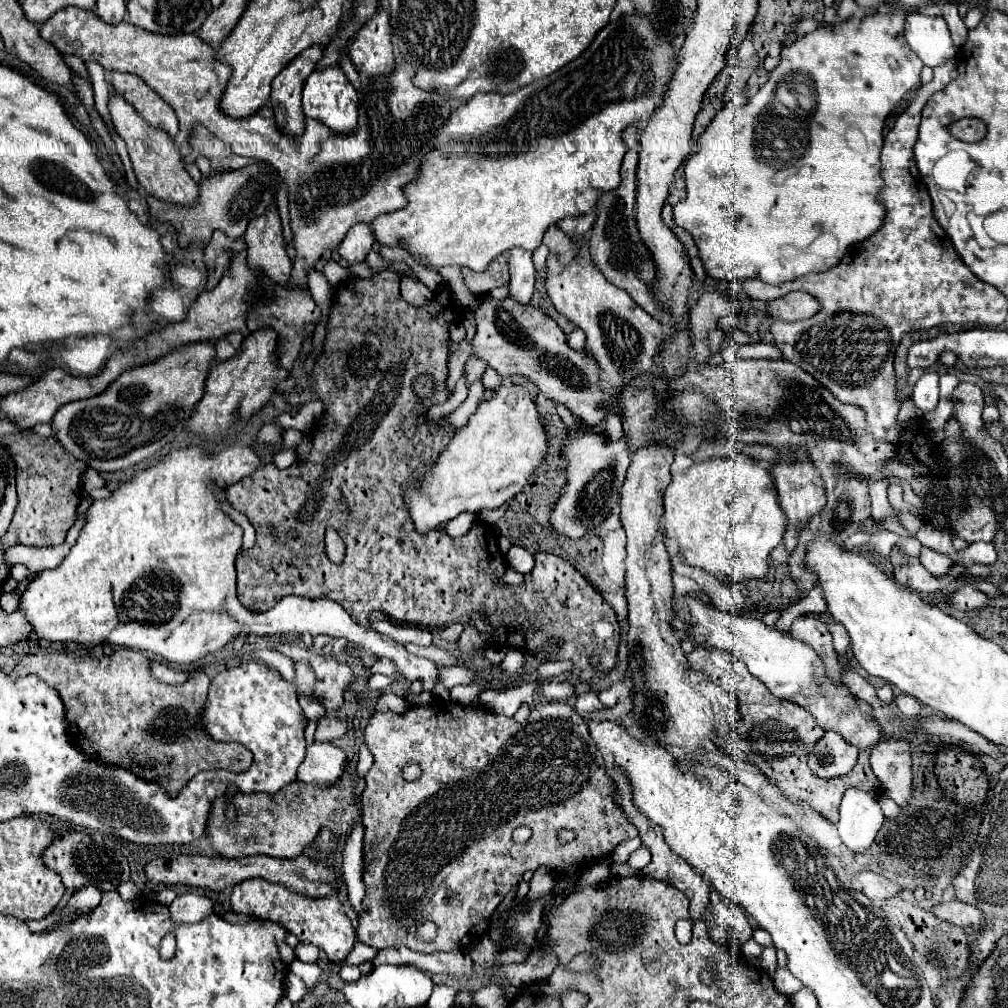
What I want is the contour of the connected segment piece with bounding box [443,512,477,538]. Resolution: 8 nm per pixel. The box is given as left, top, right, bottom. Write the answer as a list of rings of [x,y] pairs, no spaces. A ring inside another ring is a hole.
[[[463,512],[463,514],[455,516],[453,520],[449,520],[449,522],[443,526],[443,530],[445,530],[449,536],[453,536],[453,538],[463,536],[463,534],[473,526],[475,518],[477,518],[477,516],[475,516],[473,512]]]

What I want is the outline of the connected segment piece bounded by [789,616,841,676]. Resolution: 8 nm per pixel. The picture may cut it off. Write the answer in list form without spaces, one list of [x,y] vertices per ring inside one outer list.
[[[801,616],[791,624],[789,634],[797,636],[799,640],[805,640],[825,660],[825,668],[829,668],[829,676],[841,674],[837,652],[833,648],[833,640],[825,622],[813,616]]]

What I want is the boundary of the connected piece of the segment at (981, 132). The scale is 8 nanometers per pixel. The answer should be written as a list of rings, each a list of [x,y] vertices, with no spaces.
[[[961,118],[949,126],[949,132],[963,142],[979,142],[985,136],[985,124],[977,118]]]

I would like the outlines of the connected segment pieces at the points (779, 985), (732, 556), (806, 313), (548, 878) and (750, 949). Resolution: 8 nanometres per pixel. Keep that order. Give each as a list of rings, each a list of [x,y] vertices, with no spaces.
[[[777,966],[773,980],[775,980],[775,988],[777,988],[781,994],[785,994],[785,996],[795,994],[795,992],[799,992],[799,990],[803,988],[803,984],[801,984],[785,966]]]
[[[745,454],[695,462],[685,472],[675,474],[673,482],[665,490],[663,506],[667,536],[679,542],[685,562],[701,566],[709,574],[731,578],[733,582],[743,578],[763,578],[769,568],[769,552],[781,542],[787,530],[787,516],[779,506],[771,472]]]
[[[789,292],[777,300],[767,302],[767,318],[781,322],[797,322],[811,318],[819,310],[817,300],[807,292]]]
[[[537,868],[531,882],[529,882],[529,894],[527,894],[527,904],[539,900],[541,896],[545,896],[549,892],[549,888],[555,886],[555,880],[553,880],[553,874],[547,870],[547,868]]]
[[[753,938],[749,939],[749,942],[745,942],[741,946],[742,954],[748,959],[751,957],[758,958],[761,956],[761,950],[763,950],[763,946],[759,946]]]

